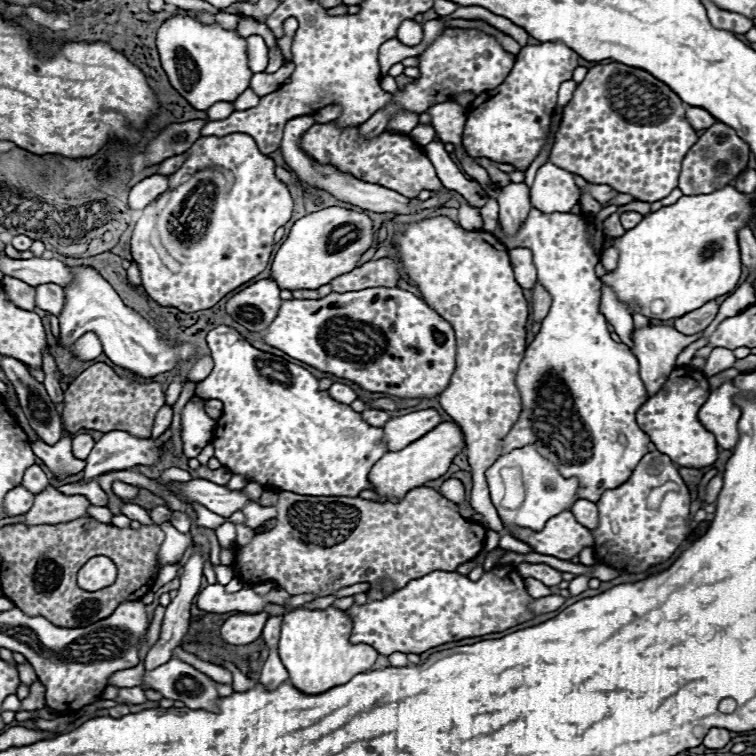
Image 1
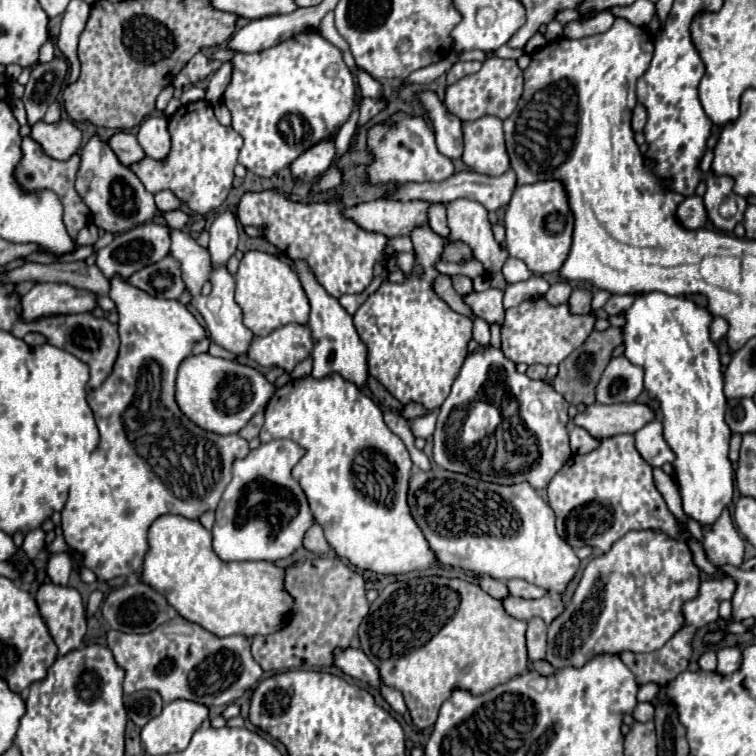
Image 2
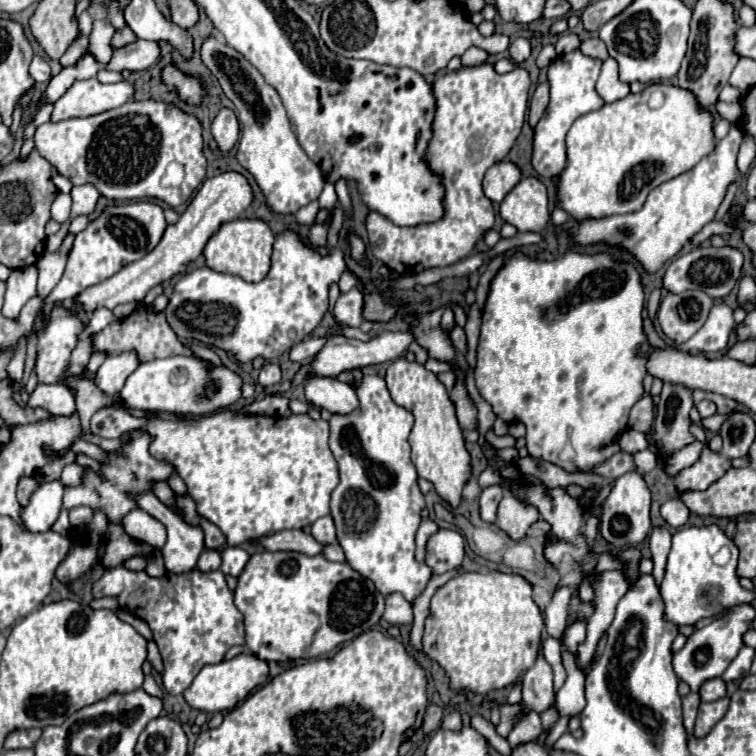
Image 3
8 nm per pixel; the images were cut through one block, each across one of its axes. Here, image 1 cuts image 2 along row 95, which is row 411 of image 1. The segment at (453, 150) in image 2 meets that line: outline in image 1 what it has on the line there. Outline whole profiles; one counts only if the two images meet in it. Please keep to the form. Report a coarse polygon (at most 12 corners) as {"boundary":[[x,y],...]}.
{"boundary":[[432,408],[394,416],[382,428],[388,452],[440,424]]}

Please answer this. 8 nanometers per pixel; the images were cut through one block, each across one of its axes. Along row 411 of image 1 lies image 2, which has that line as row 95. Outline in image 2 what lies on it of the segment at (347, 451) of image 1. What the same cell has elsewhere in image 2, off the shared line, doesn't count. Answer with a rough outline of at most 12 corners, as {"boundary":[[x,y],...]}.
{"boundary":[[318,32],[236,54],[238,162],[274,176],[354,108]]}

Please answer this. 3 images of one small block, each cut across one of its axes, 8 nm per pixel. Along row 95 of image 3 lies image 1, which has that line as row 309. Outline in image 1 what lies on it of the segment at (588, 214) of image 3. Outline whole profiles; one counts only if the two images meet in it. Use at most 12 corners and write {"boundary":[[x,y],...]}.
{"boundary":[[754,194],[682,196],[612,240],[600,280],[678,318],[740,280]]}

